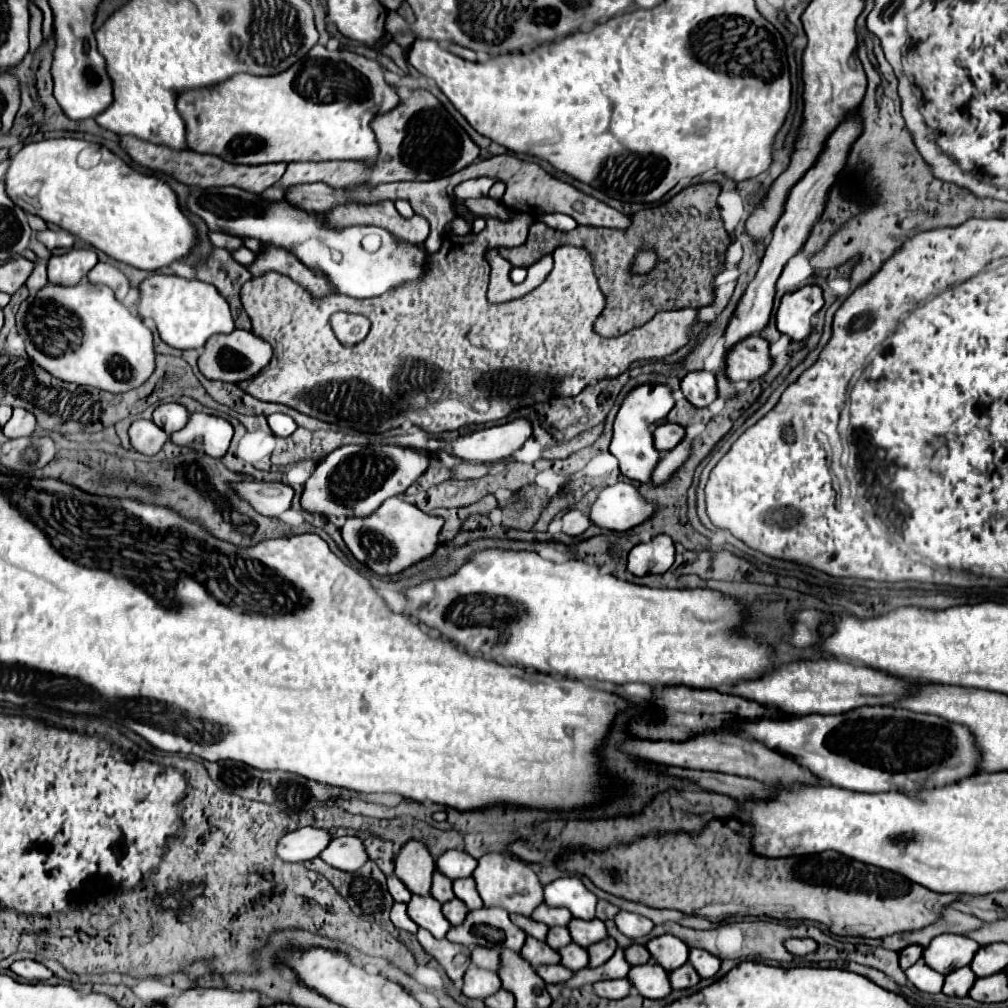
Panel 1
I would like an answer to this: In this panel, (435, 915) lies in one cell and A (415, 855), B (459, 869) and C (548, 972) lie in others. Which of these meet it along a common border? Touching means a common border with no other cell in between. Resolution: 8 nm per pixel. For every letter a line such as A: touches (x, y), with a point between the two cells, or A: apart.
A: touches (420, 895)
B: apart
C: apart

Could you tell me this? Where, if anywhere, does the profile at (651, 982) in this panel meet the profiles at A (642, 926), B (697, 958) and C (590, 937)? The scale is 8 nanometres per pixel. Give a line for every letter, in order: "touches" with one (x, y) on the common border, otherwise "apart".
A: apart
B: apart
C: apart

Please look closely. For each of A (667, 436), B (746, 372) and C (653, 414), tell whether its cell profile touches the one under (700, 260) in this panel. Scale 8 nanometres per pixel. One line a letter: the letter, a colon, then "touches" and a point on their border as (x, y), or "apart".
A: apart
B: apart
C: apart

